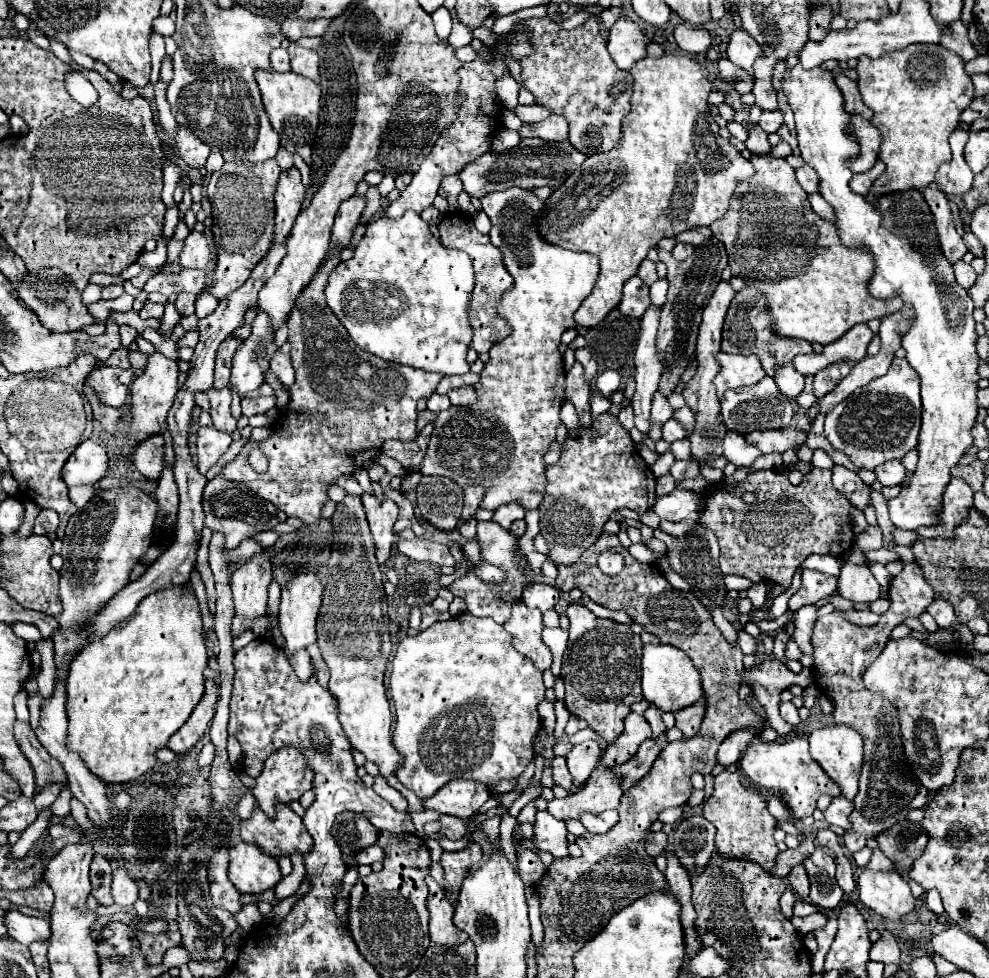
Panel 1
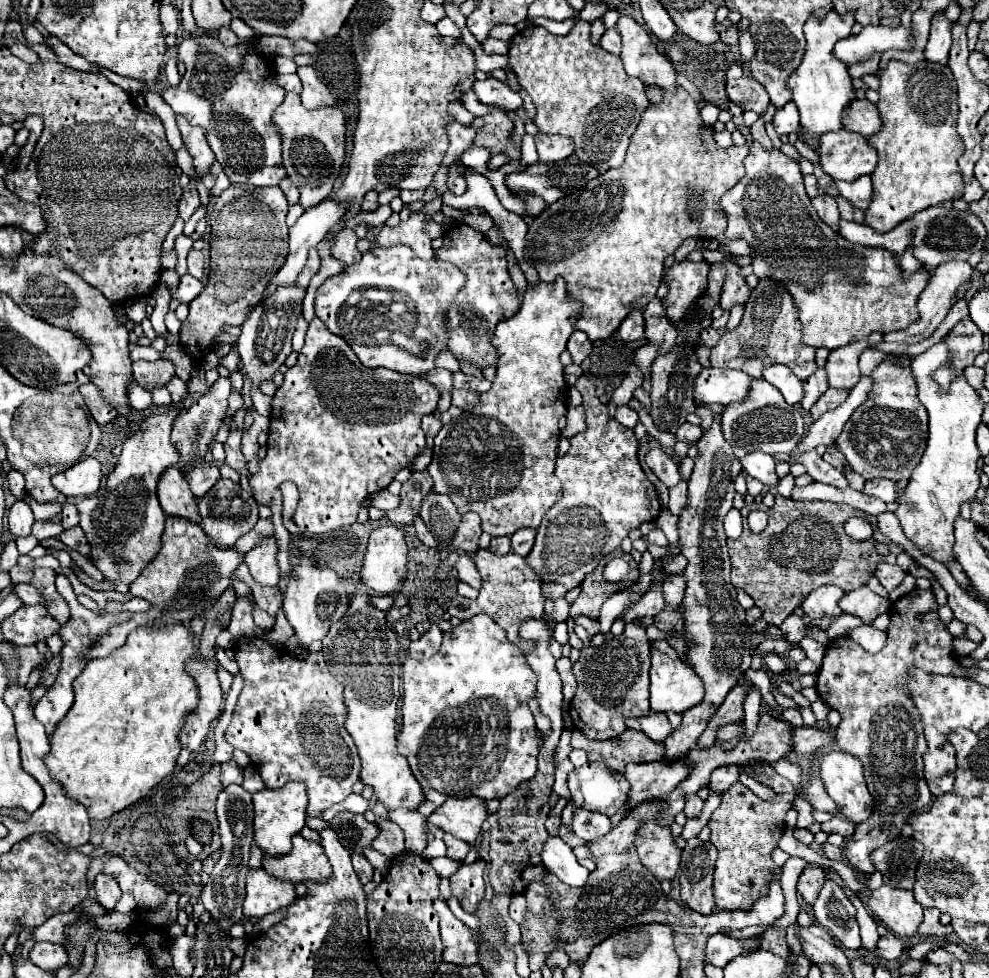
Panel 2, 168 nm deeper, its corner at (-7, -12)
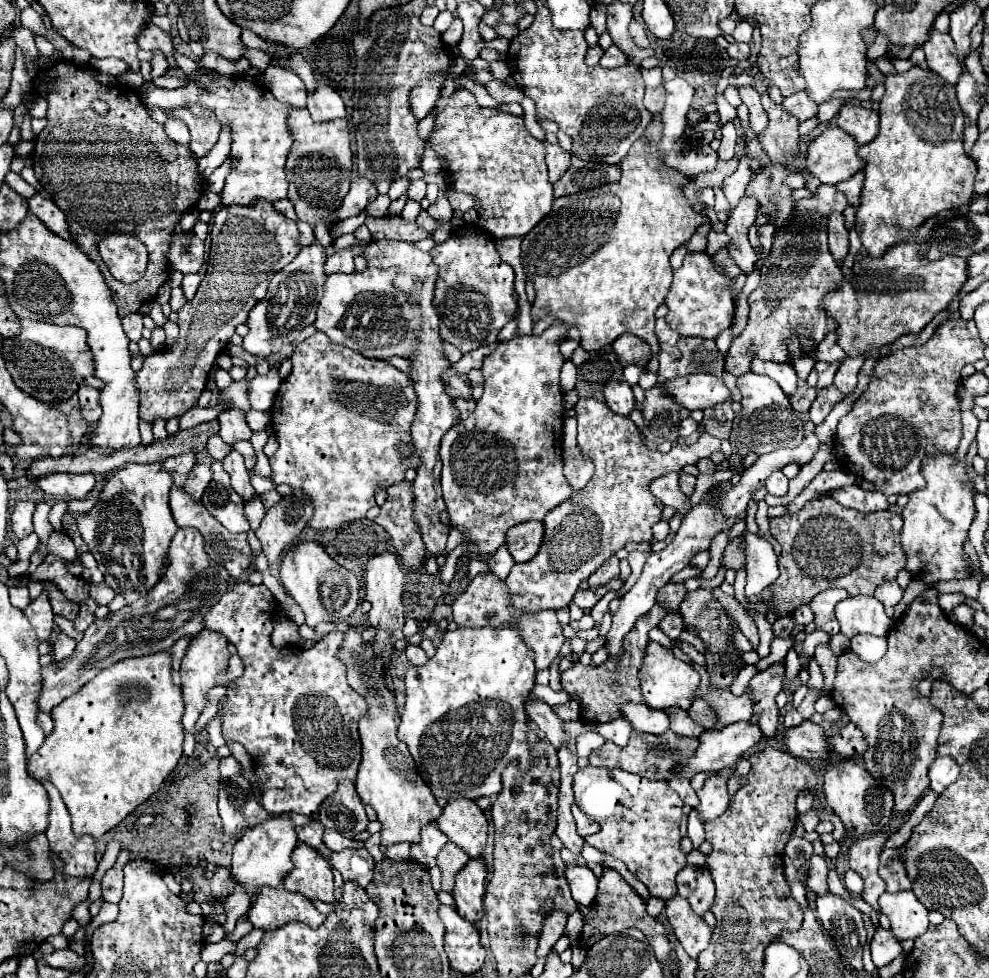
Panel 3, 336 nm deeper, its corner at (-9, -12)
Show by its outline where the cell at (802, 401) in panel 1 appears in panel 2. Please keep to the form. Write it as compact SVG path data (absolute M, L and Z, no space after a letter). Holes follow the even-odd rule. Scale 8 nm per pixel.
M819 368L817 372L813 372L805 382L803 382L803 390L805 390L805 396L801 400L801 406L805 410L811 410L811 406L819 400L819 396L829 388L827 384L827 374L823 368Z

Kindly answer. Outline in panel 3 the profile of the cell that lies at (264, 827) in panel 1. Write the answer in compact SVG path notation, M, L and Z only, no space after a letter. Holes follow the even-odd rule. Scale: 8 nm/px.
M303 842L293 850L293 870L285 876L283 888L289 892L299 892L309 900L335 900L331 866L315 848Z

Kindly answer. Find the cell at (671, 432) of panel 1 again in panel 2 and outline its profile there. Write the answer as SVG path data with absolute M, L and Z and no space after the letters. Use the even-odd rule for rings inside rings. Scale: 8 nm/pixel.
M685 422L685 424L681 424L681 426L679 426L679 430L677 430L677 434L675 434L675 436L677 436L677 440L687 440L687 442L697 442L701 434L703 434L701 426L693 426L693 424Z

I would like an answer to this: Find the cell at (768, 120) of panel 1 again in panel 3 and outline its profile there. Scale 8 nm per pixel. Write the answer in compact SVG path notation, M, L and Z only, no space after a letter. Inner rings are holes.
M797 92L789 98L785 98L781 106L791 116L795 116L799 122L805 122L817 114L817 104L811 104L811 100L809 100L809 96L805 96L805 92Z

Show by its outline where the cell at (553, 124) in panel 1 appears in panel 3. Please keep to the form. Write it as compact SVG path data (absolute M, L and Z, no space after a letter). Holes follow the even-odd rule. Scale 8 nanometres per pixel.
M543 140L543 146L545 146L545 160L547 160L547 166L549 166L549 180L555 182L559 180L559 176L569 168L569 160L571 160L571 154L565 152L559 142L551 144L547 140Z

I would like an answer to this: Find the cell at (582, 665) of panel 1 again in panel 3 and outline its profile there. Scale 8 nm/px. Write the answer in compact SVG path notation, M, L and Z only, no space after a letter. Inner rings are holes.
M655 604L647 614L643 614L637 624L633 626L633 630L623 638L621 644L621 654L611 656L609 660L605 660L599 666L587 664L583 666L581 662L577 662L573 668L569 668L567 672L561 674L561 686L563 690L569 690L571 694L577 694L581 698L581 722L595 726L601 722L611 722L615 718L621 718L621 706L625 702L643 702L641 696L641 668L643 668L643 658L645 658L645 648L649 644L649 630L653 630L665 616L665 610Z

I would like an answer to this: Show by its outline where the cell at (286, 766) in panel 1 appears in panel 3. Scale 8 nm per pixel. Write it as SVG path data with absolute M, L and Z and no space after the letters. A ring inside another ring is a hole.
M273 814L265 822L249 828L243 832L243 836L237 840L233 848L233 878L239 884L245 884L249 896L255 896L261 886L279 886L285 874L293 868L291 852L297 846L297 832L295 824L291 820L291 814Z

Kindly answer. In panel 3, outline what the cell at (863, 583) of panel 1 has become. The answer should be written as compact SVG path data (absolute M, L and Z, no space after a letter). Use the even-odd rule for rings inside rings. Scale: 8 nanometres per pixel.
M849 596L835 606L841 634L847 638L857 634L887 636L893 620L885 614L883 604L875 596Z

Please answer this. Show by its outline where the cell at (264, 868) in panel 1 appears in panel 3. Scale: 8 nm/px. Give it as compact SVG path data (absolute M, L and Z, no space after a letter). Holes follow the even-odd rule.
M281 886L261 888L253 898L247 916L255 928L261 928L265 932L279 928L279 924L287 924L289 920L299 920L311 928L321 926L325 920L325 914L321 914L311 904L311 900L297 892L287 892Z

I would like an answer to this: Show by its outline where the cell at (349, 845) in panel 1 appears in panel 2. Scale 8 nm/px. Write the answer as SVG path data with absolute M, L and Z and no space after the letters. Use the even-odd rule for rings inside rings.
M339 812L329 826L337 832L339 842L349 850L349 852L363 852L365 848L371 848L371 840L379 834L377 826L367 822L363 814L353 814L353 812Z

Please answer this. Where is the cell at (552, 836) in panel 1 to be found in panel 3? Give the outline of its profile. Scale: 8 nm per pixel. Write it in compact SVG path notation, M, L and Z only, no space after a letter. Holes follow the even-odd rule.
M567 864L565 874L575 902L589 906L597 892L597 876L587 866L579 866L579 864Z

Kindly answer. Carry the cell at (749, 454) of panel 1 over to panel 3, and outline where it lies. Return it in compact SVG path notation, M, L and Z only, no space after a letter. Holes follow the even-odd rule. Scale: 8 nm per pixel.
M773 472L767 480L765 480L765 488L769 494L773 496L783 496L787 494L787 478L783 472Z

